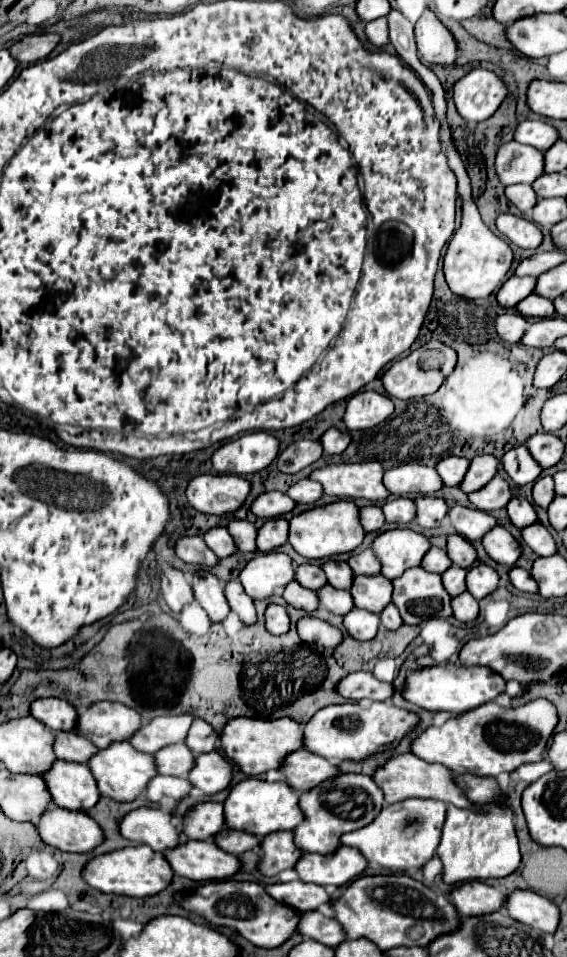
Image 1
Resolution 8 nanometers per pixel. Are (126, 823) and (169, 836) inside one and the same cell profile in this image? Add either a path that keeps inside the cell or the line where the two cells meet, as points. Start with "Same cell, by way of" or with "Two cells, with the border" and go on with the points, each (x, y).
Same cell, by way of (152, 823)

